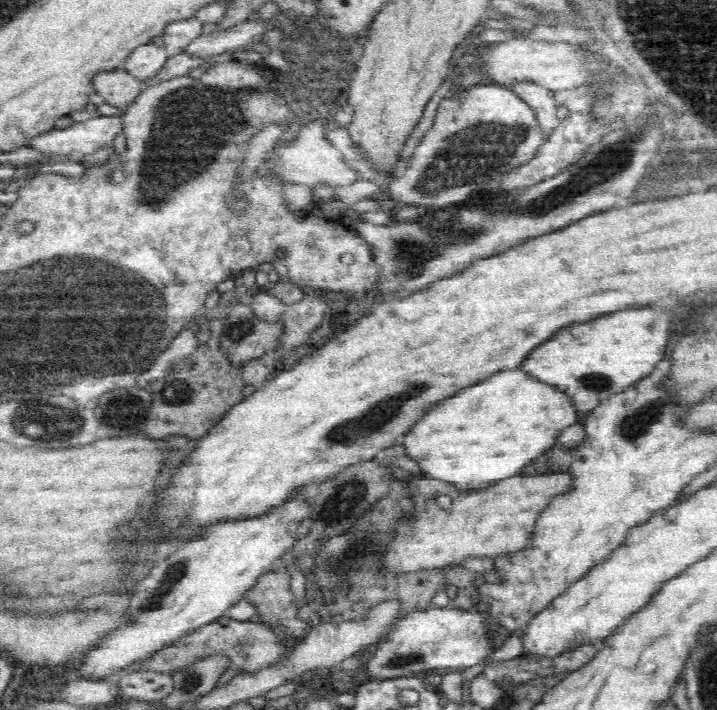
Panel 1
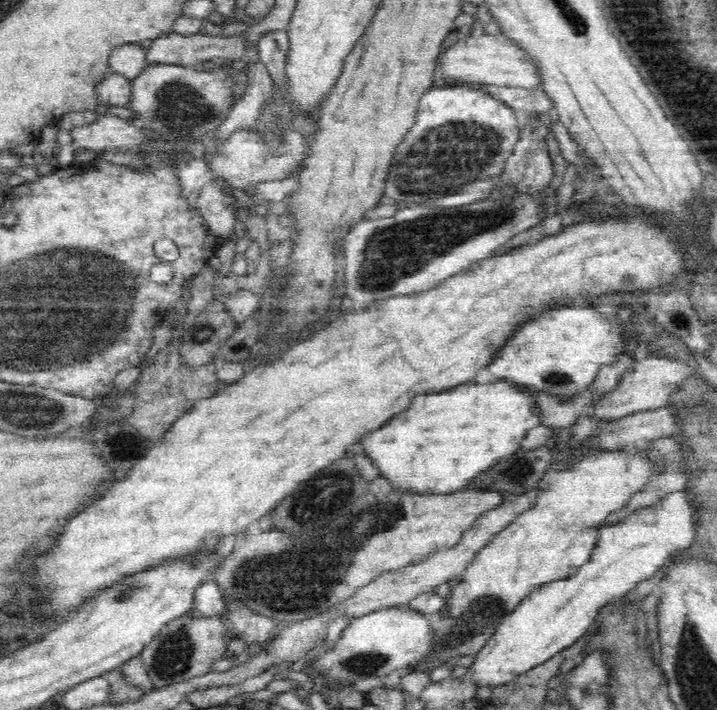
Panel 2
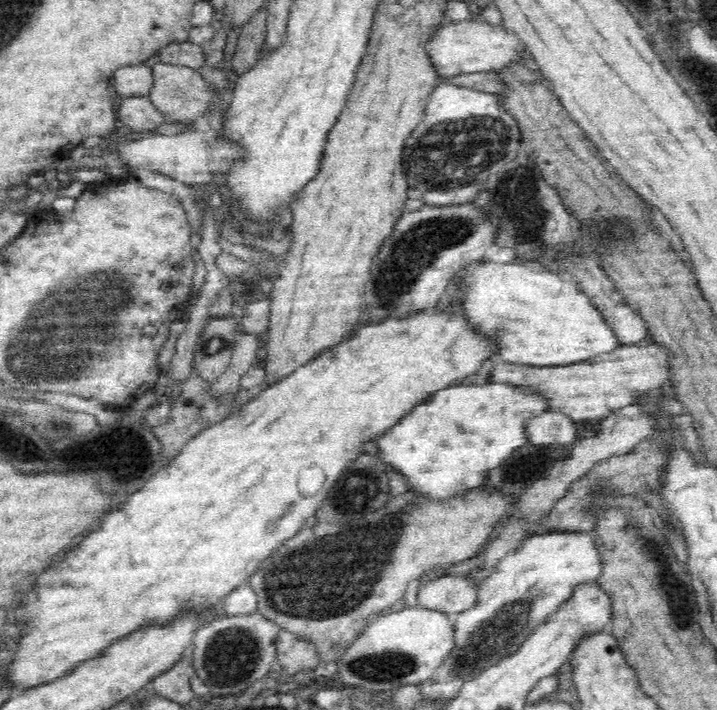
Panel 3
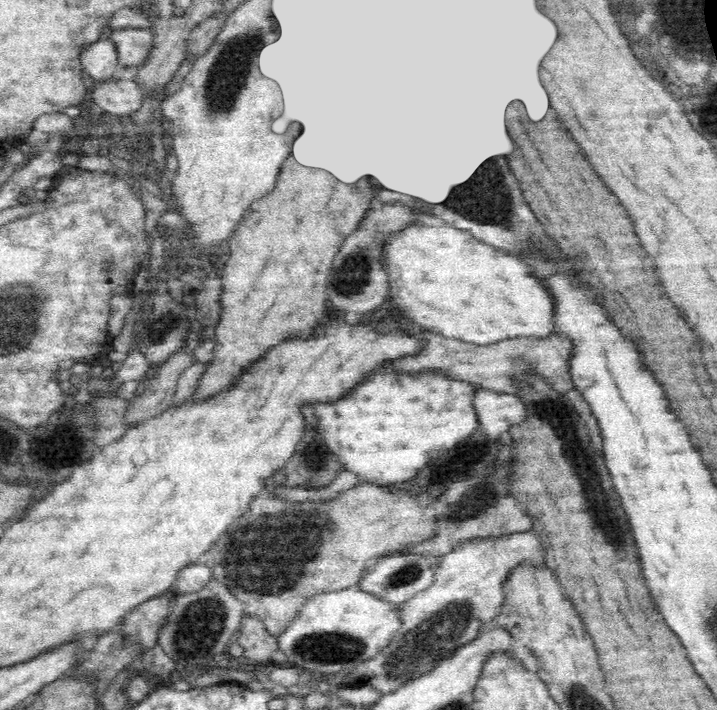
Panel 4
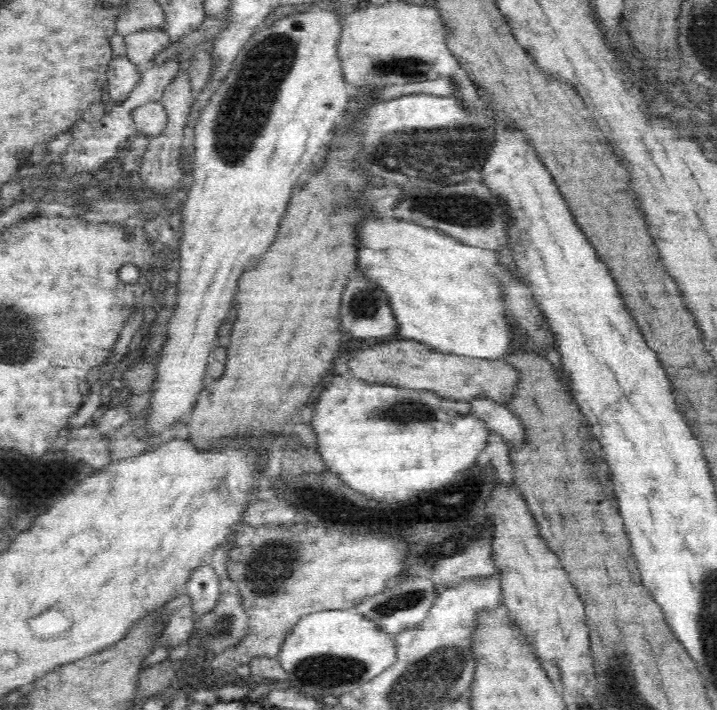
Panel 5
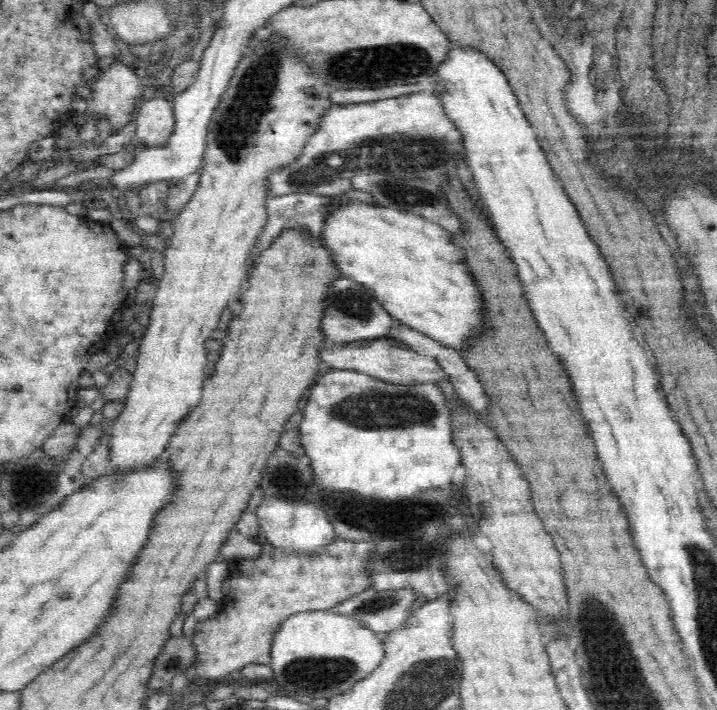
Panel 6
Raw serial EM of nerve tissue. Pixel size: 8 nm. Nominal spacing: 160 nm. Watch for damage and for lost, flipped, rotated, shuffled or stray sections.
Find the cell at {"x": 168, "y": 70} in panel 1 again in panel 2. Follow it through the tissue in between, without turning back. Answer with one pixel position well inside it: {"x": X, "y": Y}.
{"x": 173, "y": 49}

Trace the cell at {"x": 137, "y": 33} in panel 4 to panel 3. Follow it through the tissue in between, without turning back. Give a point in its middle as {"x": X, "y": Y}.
{"x": 180, "y": 92}

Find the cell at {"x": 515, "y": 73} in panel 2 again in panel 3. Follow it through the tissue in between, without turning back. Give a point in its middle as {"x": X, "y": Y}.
{"x": 457, "y": 48}

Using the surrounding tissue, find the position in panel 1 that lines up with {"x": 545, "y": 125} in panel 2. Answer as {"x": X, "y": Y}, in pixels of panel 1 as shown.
{"x": 557, "y": 123}

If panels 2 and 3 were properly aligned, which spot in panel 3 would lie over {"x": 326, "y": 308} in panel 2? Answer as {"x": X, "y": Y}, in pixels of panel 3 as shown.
{"x": 353, "y": 309}

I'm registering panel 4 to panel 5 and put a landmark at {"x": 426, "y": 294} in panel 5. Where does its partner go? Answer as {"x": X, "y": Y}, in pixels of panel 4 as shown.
{"x": 405, "y": 272}

